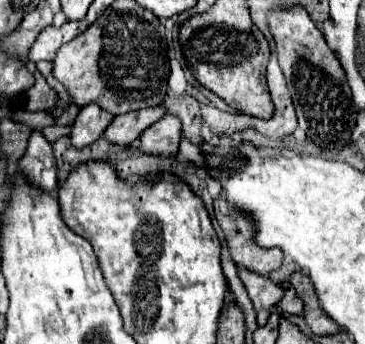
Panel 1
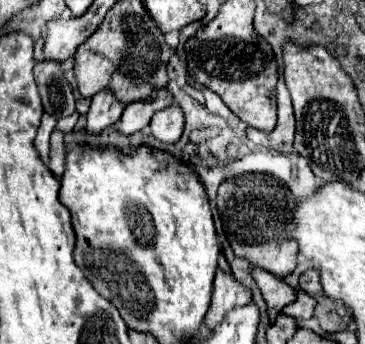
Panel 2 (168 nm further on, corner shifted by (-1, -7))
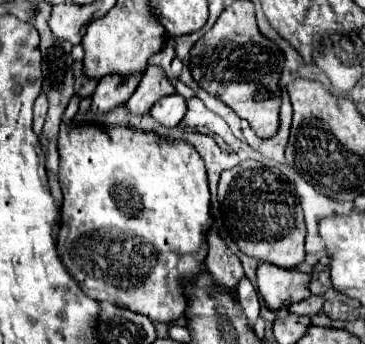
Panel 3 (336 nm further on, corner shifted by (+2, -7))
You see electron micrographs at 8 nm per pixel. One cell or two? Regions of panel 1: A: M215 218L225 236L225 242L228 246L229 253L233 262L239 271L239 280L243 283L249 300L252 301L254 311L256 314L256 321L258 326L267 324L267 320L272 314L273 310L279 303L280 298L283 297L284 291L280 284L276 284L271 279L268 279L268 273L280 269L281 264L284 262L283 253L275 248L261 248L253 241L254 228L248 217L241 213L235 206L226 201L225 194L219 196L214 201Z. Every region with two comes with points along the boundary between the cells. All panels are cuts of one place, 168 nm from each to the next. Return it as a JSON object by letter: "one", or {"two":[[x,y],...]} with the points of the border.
{"A":{"two":[[238,268],[246,268],[252,272],[267,276]]}}

